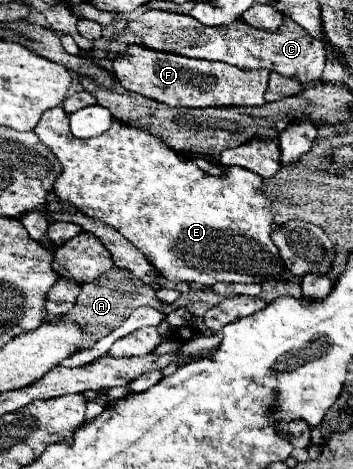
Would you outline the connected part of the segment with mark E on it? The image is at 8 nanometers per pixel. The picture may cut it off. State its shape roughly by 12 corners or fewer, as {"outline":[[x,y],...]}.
{"outline":[[117,120],[33,132],[65,208],[113,226],[171,282],[271,286],[333,244],[271,232],[261,178],[209,178]]}

